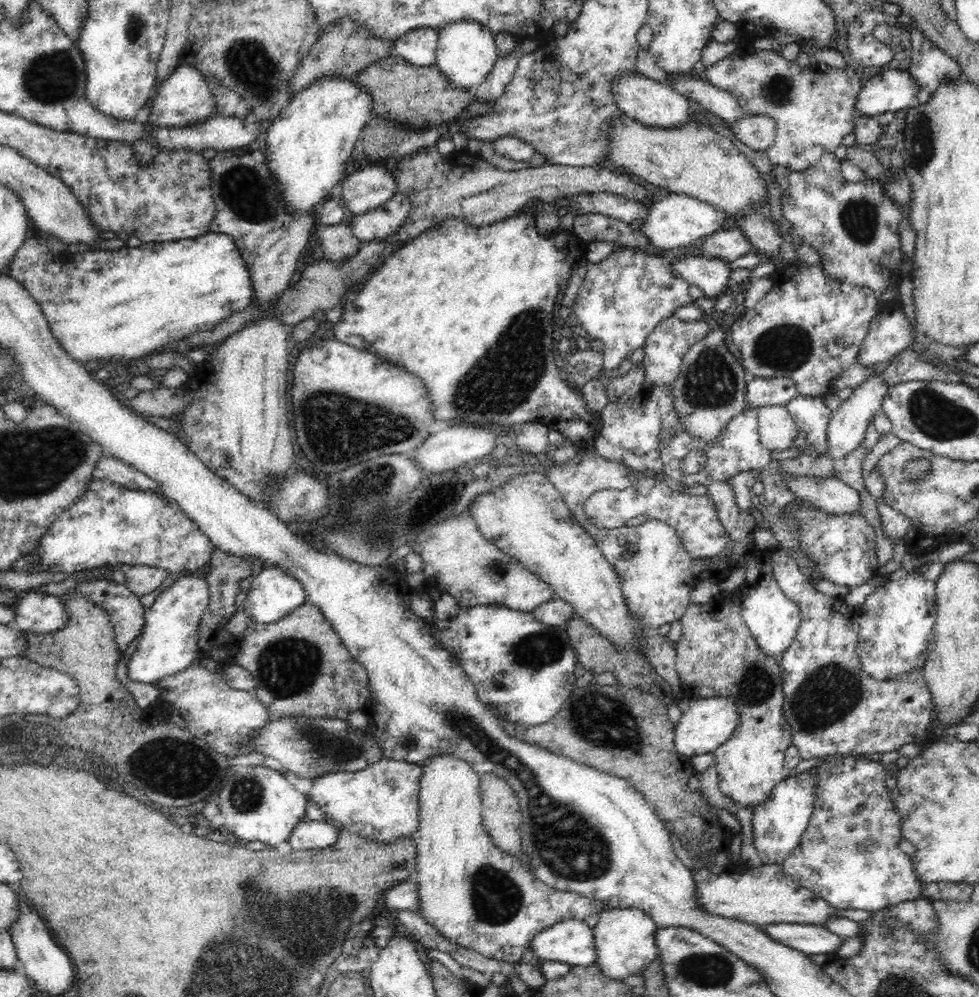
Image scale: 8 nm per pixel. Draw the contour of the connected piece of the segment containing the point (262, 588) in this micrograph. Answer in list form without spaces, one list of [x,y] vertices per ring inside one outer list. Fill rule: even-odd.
[[[264,566],[259,574],[255,574],[242,610],[248,615],[250,623],[272,624],[305,602],[305,592],[298,580],[275,566]]]

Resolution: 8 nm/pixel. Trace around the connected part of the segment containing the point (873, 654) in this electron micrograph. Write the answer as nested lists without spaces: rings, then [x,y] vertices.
[[[901,568],[886,575],[855,612],[859,616],[856,652],[862,670],[879,681],[894,680],[904,672],[912,672],[912,668],[923,666],[937,619],[936,583],[925,580],[917,570],[908,572],[908,578],[899,578],[902,574]]]

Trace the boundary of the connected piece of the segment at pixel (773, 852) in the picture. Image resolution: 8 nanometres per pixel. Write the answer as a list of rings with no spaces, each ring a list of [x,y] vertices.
[[[812,770],[804,771],[778,782],[770,796],[753,810],[753,843],[758,849],[761,864],[783,864],[784,859],[800,844],[800,837],[810,826],[815,802],[818,775]]]

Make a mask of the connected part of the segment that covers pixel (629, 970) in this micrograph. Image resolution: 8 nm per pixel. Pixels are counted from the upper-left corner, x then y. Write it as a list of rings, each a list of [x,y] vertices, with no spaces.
[[[638,908],[606,909],[599,914],[599,920],[593,929],[596,950],[594,963],[598,963],[602,975],[610,979],[627,979],[638,975],[658,957],[654,936],[659,928],[652,917]]]

